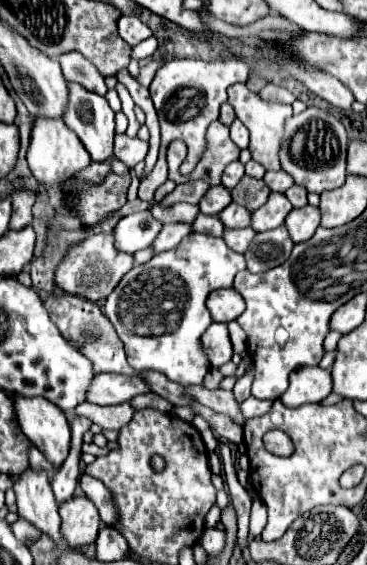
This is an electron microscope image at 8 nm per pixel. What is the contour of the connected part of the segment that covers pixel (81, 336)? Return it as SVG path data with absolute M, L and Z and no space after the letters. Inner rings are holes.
M63 293L63 295L49 295L43 301L43 307L47 309L47 313L53 319L53 323L59 327L61 335L93 363L93 371L95 373L137 375L137 371L133 371L133 367L129 367L129 363L125 359L125 351L123 351L121 339L117 337L117 333L113 331L113 325L109 323L109 319L99 309L97 303L93 303L89 299L83 299L83 297L75 297L75 295Z

